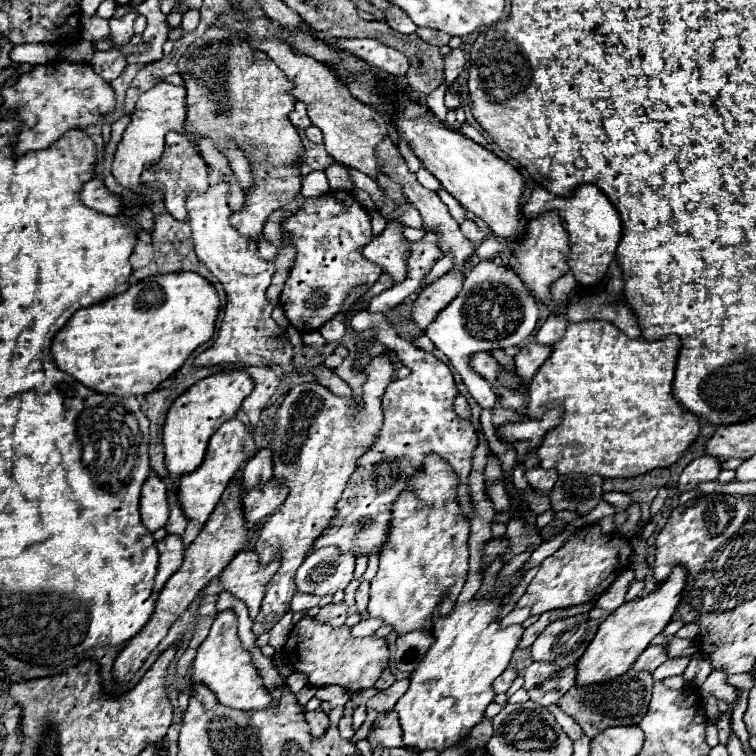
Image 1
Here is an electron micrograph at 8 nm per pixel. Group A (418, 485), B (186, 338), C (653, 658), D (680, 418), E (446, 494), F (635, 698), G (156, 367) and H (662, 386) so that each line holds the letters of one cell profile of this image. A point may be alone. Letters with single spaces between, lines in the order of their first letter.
A E
B G
C
D H
F

